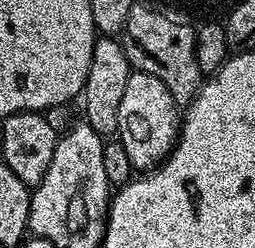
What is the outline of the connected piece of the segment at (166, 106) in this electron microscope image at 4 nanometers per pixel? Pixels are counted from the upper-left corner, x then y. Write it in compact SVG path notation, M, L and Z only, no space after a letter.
M133 70L126 81L126 93L122 93L122 105L118 105L118 138L137 172L144 173L159 167L176 146L182 122L181 112L176 110L175 97L158 77Z

